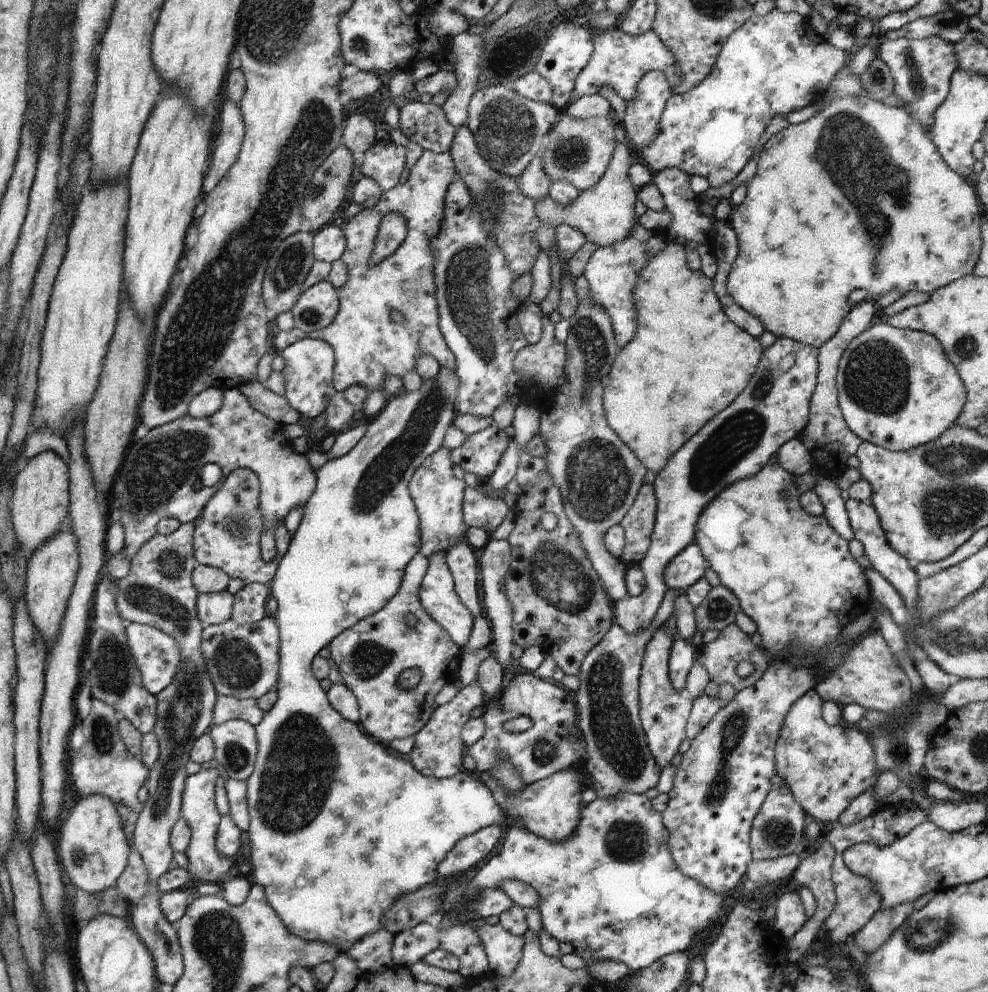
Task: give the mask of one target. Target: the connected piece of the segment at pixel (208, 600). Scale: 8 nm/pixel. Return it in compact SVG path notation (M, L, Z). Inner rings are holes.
M226 590L217 593L199 593L197 615L204 625L219 625L231 618L233 594Z

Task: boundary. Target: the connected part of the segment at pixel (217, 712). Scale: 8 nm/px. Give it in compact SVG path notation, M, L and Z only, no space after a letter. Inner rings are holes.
M218 695L213 706L213 724L222 724L232 719L238 719L256 726L260 724L264 713L258 706L257 700Z

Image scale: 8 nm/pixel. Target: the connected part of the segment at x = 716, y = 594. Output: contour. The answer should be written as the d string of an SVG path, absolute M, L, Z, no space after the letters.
M724 585L712 587L708 596L700 606L695 607L695 625L701 634L706 631L721 631L735 622L735 617L741 615L739 600L736 595Z

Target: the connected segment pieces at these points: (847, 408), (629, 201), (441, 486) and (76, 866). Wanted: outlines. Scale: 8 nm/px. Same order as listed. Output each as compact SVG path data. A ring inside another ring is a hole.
M886 321L872 325L848 343L839 360L836 386L848 428L863 441L889 451L905 451L936 440L955 425L967 399L964 383L937 338L924 331L893 327Z
M617 142L608 168L592 188L581 191L574 202L564 207L557 204L550 195L535 201L538 218L555 229L562 224L577 228L588 241L599 247L614 245L615 242L624 240L637 223L634 204L638 189L628 179L628 170L632 165L632 154L628 146Z
M440 447L428 455L415 470L409 482L409 491L419 514L421 547L419 552L426 558L434 553L444 553L458 541L466 541L474 550L484 548L489 541L489 533L478 527L467 527L463 519L463 492L466 487L462 479L452 473L451 449Z
M104 795L83 796L62 822L58 856L64 875L88 894L102 893L116 885L127 865L131 846L115 806Z

